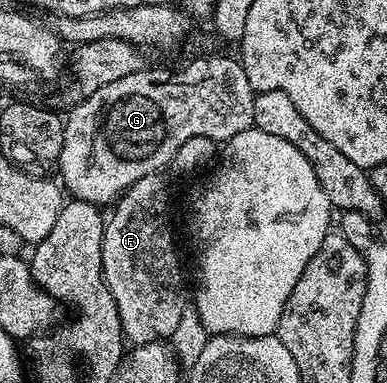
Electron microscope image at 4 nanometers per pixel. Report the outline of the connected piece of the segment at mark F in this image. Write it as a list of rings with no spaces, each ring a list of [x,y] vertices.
[[[159,173],[146,175],[128,187],[110,208],[111,215],[109,211],[103,225],[103,281],[109,293],[113,293],[113,301],[117,301],[123,334],[131,345],[170,340],[181,320],[181,311],[189,304],[189,291],[187,295],[183,288],[183,267],[179,264],[179,251],[175,248],[175,235],[171,232],[171,199],[167,196],[167,183],[163,177]]]

